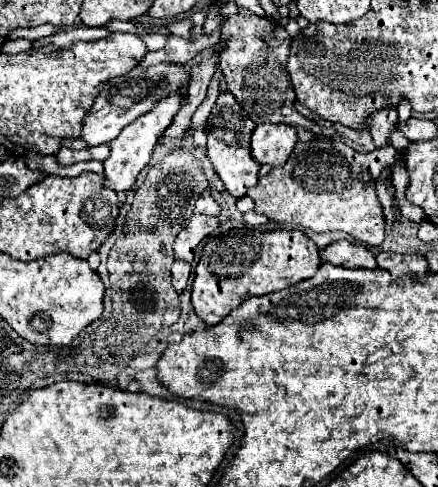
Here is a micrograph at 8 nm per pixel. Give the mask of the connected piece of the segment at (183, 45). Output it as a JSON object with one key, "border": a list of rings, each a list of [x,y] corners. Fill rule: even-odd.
{"border":[[[224,17],[219,27],[211,35],[201,35],[197,41],[189,41],[189,39],[171,35],[171,39],[167,41],[167,45],[163,49],[159,49],[159,51],[149,51],[143,57],[141,65],[149,67],[149,65],[163,63],[163,61],[169,61],[169,63],[189,63],[189,61],[193,61],[195,55],[199,55],[201,51],[205,51],[207,47],[211,47],[211,45],[215,45],[219,41],[221,28],[226,21],[227,17]]]}

